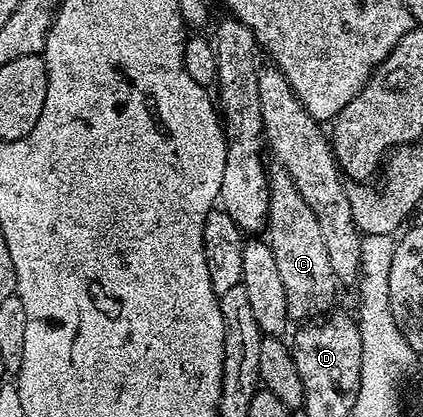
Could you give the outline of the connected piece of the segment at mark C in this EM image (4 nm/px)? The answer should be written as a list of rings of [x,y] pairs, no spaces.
[[[284,171],[270,176],[269,191],[267,240],[271,251],[275,251],[275,264],[283,278],[289,316],[297,323],[324,318],[334,308],[339,282],[331,271],[331,259],[327,259],[327,243],[323,243],[323,234],[319,232],[319,219],[315,219],[311,207],[307,207],[303,195],[299,195],[295,183],[291,183]]]

